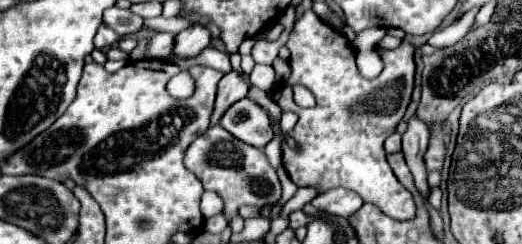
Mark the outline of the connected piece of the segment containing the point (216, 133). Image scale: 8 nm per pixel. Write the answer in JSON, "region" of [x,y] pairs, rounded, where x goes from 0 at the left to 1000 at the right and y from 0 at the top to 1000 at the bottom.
{"region":[[[420,508],[400,516],[393,549],[381,549],[370,574],[370,590],[354,623],[351,672],[385,738],[393,779],[416,787],[427,811],[431,877],[439,893],[450,885],[454,852],[466,836],[508,844],[508,836],[527,836],[538,811],[538,754],[531,705],[515,680],[504,615],[454,574]]]}

